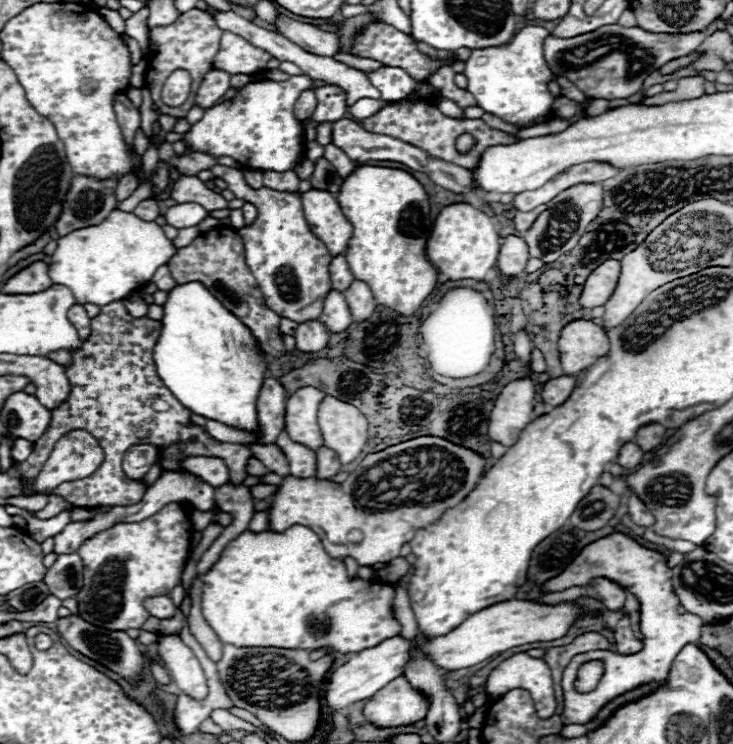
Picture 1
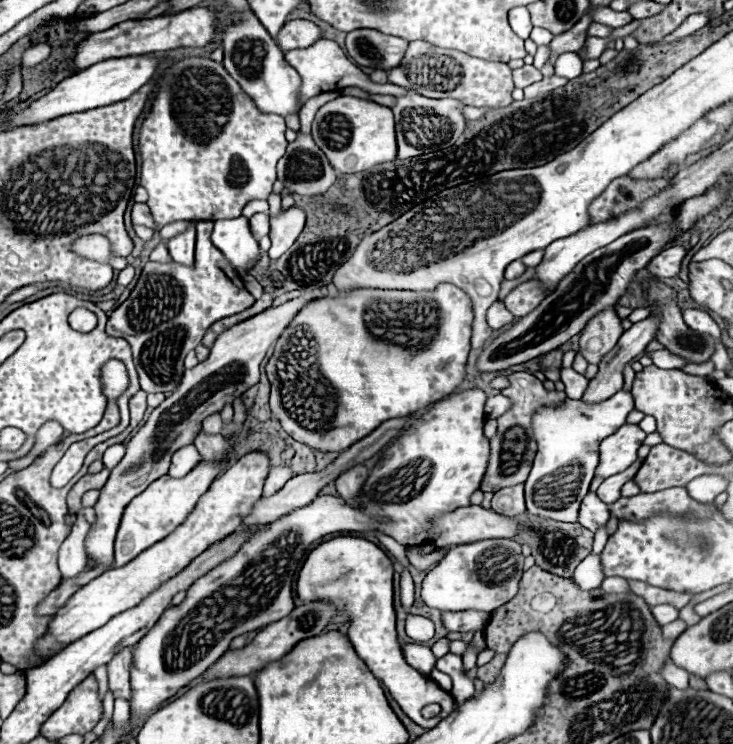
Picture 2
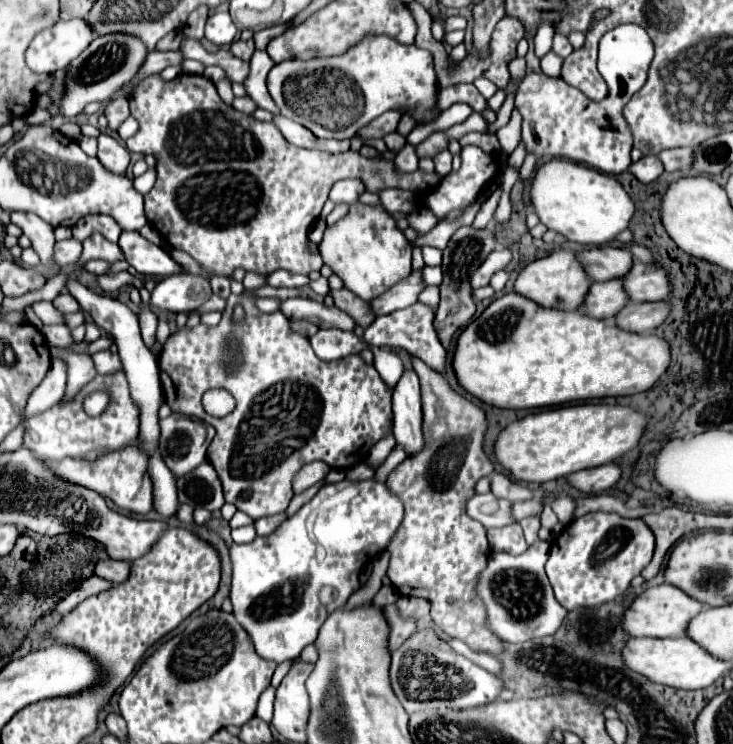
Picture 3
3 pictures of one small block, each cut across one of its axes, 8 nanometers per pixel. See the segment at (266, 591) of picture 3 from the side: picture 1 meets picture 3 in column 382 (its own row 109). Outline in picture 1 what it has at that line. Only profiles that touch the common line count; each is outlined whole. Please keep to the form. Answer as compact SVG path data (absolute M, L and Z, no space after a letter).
M526 26L506 46L494 50L472 50L466 60L464 76L468 78L468 92L474 94L484 112L518 126L552 112L554 96L548 92L546 84L548 80L554 80L554 74L550 74L542 56L542 42L548 34L550 32L542 26Z

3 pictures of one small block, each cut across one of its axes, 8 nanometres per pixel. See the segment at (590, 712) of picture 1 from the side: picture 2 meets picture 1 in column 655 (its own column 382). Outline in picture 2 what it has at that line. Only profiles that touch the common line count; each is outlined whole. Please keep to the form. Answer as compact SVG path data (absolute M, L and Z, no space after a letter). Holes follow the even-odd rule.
M338 536L328 542L318 544L302 564L296 582L296 594L302 602L326 600L332 596L338 612L348 614L350 628L348 638L356 654L368 664L372 674L382 680L392 698L400 704L404 714L412 718L422 728L434 728L442 718L446 718L454 708L454 698L444 692L432 678L422 676L418 670L404 662L398 636L396 636L396 614L392 606L392 560L370 540L356 536ZM426 704L440 704L442 712L436 718L422 718L420 710Z

